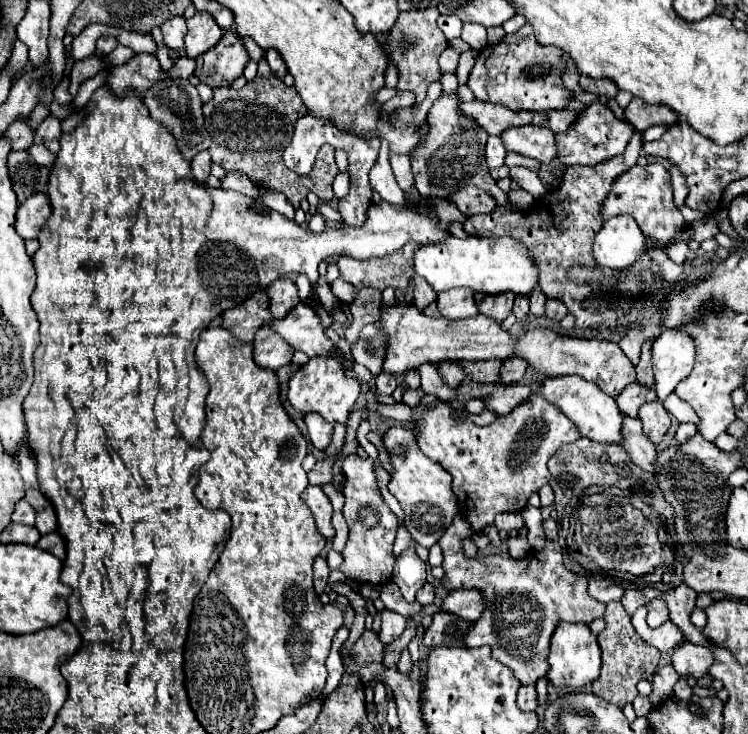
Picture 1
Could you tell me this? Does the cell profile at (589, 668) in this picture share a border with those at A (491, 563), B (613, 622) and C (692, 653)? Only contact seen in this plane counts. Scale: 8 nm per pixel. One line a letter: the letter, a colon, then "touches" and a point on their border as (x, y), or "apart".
A: touches (551, 637)
B: touches (600, 657)
C: apart

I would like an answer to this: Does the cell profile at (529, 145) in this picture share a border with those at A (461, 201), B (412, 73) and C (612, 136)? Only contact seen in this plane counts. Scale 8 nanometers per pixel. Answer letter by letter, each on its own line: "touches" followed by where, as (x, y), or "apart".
A: apart
B: apart
C: touches (556, 146)

